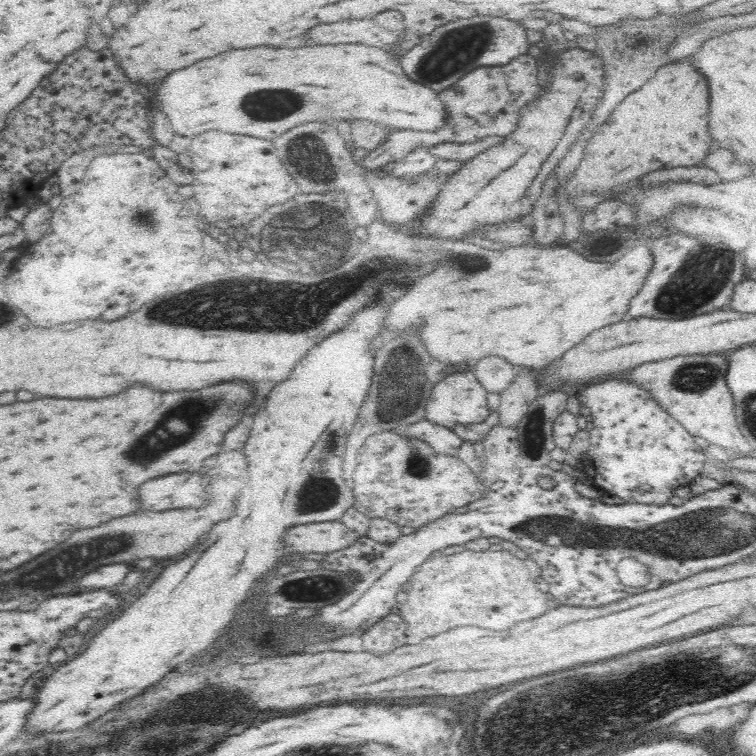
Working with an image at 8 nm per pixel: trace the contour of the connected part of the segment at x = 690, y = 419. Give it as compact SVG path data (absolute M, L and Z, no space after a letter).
M696 354L641 364L630 370L626 379L650 392L652 398L662 406L662 410L678 420L680 426L684 426L692 436L702 438L700 443L704 444L714 436L716 426L734 426L732 395L724 384L726 369L724 354Z

